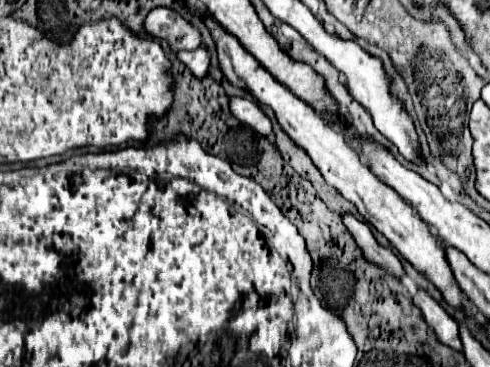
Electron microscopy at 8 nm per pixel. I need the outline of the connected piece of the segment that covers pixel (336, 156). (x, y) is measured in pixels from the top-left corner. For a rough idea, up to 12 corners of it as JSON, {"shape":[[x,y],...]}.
{"shape":[[217,20],[231,84],[271,106],[325,182],[461,306],[443,244],[359,154]]}

